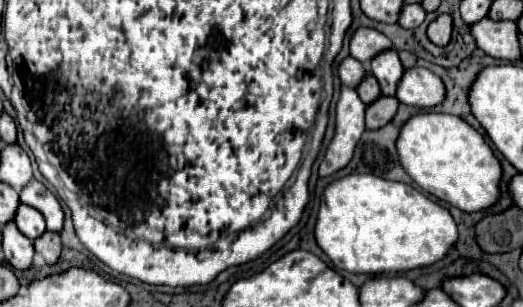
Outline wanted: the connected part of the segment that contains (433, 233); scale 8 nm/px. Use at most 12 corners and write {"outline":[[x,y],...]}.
{"outline":[[331,183],[315,237],[349,273],[429,267],[451,213],[405,183]]}

